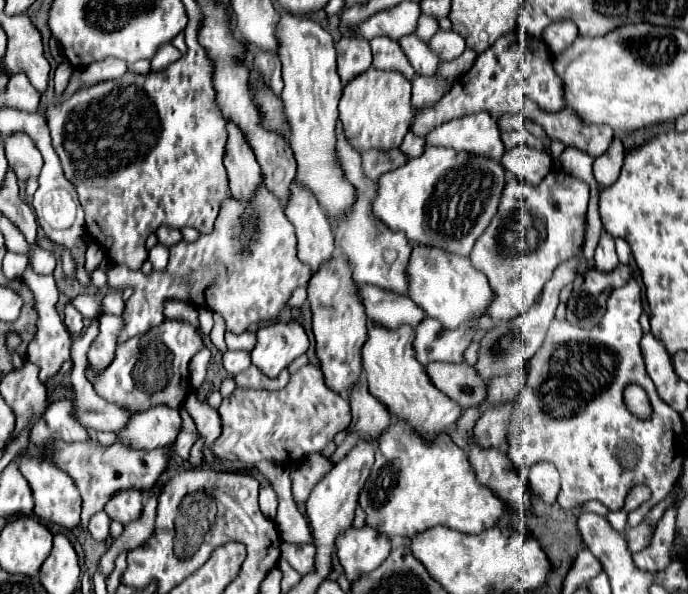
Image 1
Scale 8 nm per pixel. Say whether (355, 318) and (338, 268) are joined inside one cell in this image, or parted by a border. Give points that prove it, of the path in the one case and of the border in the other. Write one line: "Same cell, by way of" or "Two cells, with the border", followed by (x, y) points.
Same cell, by way of (355, 311), (343, 290)

